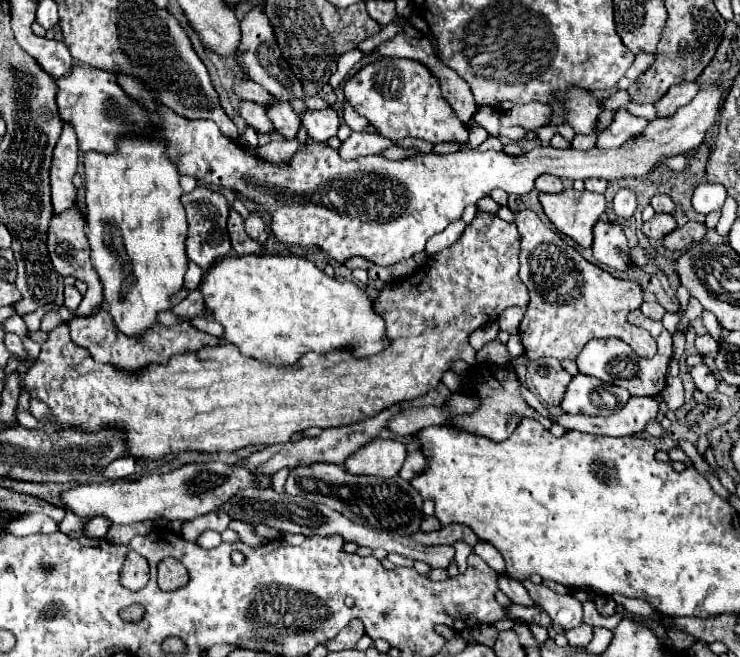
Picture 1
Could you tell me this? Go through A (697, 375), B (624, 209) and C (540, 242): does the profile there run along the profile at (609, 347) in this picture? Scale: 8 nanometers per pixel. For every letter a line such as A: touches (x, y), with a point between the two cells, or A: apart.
A: apart
B: apart
C: touches (625, 341)

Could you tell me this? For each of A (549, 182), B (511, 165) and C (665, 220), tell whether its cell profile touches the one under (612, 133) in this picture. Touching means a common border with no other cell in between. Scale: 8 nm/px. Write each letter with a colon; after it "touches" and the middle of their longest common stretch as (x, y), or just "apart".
A: apart
B: touches (609, 148)
C: apart

